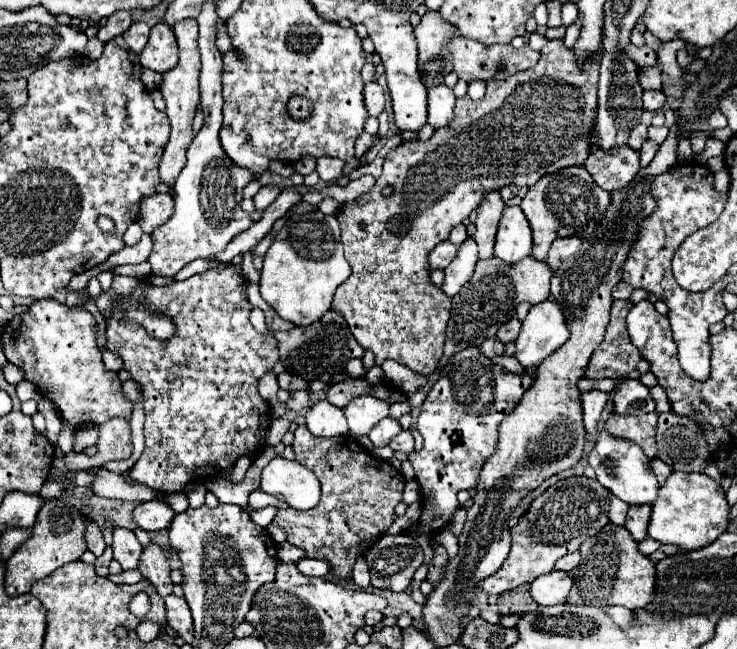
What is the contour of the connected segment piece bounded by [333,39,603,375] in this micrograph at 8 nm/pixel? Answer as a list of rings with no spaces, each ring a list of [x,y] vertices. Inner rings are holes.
[[[553,39],[549,41],[543,51],[541,51],[541,59],[535,67],[531,69],[525,69],[521,73],[513,73],[509,75],[507,79],[491,79],[487,81],[487,91],[485,91],[485,97],[481,101],[471,101],[469,97],[461,97],[457,99],[455,103],[455,117],[453,121],[449,123],[449,127],[443,127],[443,129],[437,129],[433,133],[433,137],[425,143],[421,141],[409,141],[409,143],[401,143],[399,147],[391,149],[385,157],[385,163],[383,163],[383,173],[381,177],[377,179],[377,183],[373,185],[373,189],[365,195],[361,195],[357,201],[353,203],[347,203],[347,205],[341,205],[337,211],[337,219],[341,221],[341,241],[343,241],[343,247],[345,247],[345,259],[349,261],[351,265],[351,277],[341,283],[335,291],[335,299],[333,299],[333,309],[341,311],[353,337],[357,339],[357,343],[363,347],[363,349],[369,349],[375,353],[375,363],[383,363],[383,359],[395,359],[397,363],[409,367],[411,371],[419,373],[419,375],[431,375],[443,355],[443,343],[445,343],[445,327],[447,327],[447,321],[449,321],[449,311],[451,311],[451,299],[447,295],[443,295],[443,291],[431,283],[429,279],[429,265],[427,265],[427,255],[429,251],[439,245],[441,241],[445,241],[449,237],[449,231],[461,223],[463,219],[469,217],[469,213],[473,209],[479,207],[479,203],[483,201],[483,197],[489,193],[489,191],[495,191],[495,189],[501,189],[501,187],[507,187],[507,185],[517,185],[517,187],[531,187],[537,179],[541,179],[541,175],[547,175],[547,173],[553,173],[553,171],[559,171],[561,167],[569,167],[569,165],[583,165],[589,157],[589,141],[591,141],[591,131],[593,125],[595,125],[595,119],[597,119],[597,105],[599,105],[599,99],[597,99],[597,79],[599,79],[599,65],[601,65],[601,57],[603,57],[603,51],[595,51],[593,55],[589,55],[581,65],[577,61],[577,55],[575,55],[575,49],[573,47],[565,47],[563,39]],[[391,185],[393,187],[393,193],[389,197],[383,195],[383,189]]]

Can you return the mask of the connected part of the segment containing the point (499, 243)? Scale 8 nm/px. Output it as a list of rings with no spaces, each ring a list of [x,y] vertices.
[[[519,205],[505,207],[503,217],[499,221],[497,241],[495,241],[495,257],[505,263],[517,263],[527,257],[533,249],[533,235],[527,217]]]

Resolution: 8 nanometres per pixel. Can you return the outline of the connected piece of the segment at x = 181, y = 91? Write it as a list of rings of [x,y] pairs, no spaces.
[[[187,19],[177,23],[173,27],[175,37],[177,37],[177,45],[179,49],[179,60],[177,65],[169,71],[163,73],[159,91],[163,93],[163,99],[167,103],[167,117],[171,119],[171,137],[169,143],[163,151],[163,159],[159,165],[159,173],[161,173],[161,181],[173,185],[177,175],[181,173],[181,169],[185,167],[185,151],[189,147],[189,143],[193,141],[193,133],[191,133],[191,123],[195,117],[195,109],[197,109],[197,79],[199,79],[199,69],[201,69],[201,57],[199,57],[199,47],[197,47],[197,21],[195,19]]]

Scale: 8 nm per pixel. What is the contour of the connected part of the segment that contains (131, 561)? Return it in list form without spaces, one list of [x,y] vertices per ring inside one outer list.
[[[117,527],[113,531],[113,557],[121,563],[123,570],[137,569],[137,561],[141,555],[141,543],[133,535],[133,531]]]

